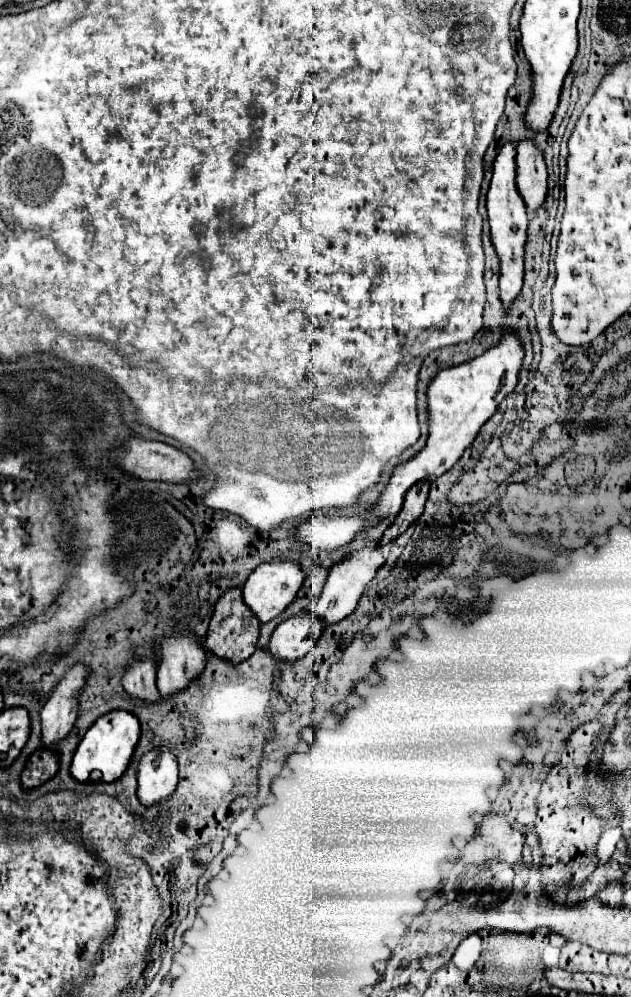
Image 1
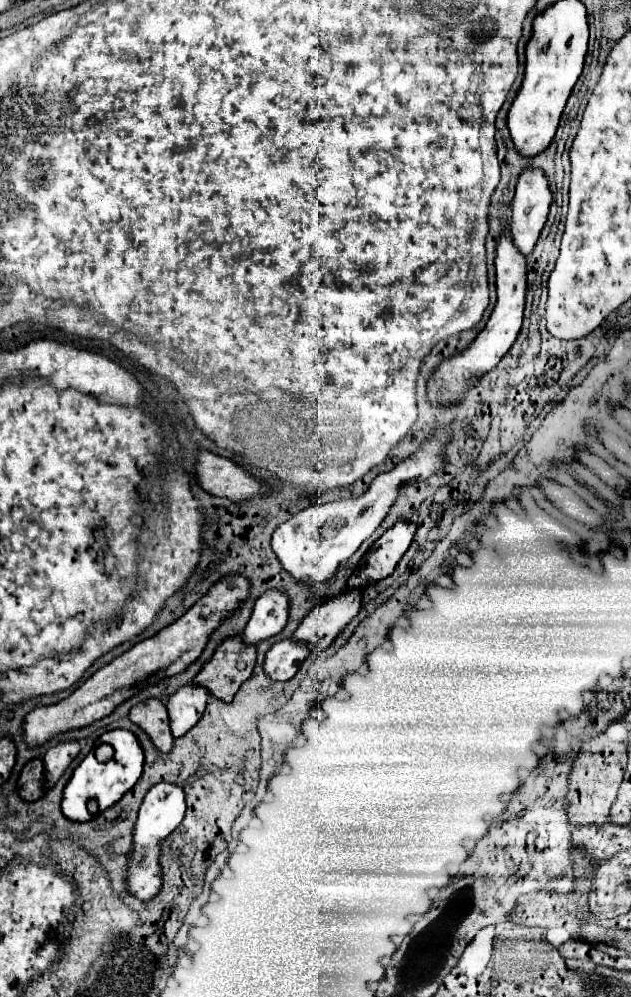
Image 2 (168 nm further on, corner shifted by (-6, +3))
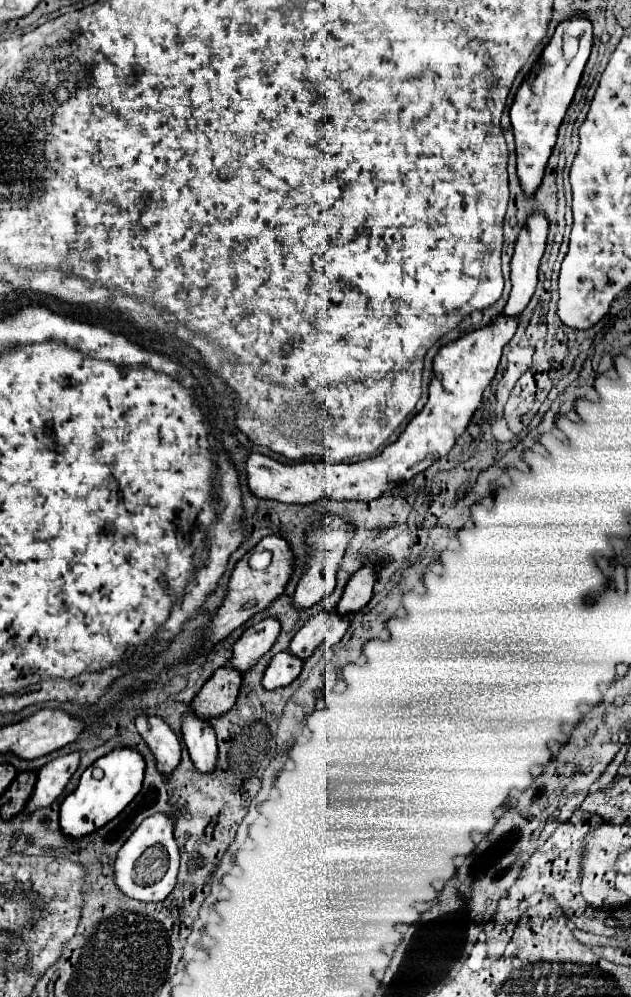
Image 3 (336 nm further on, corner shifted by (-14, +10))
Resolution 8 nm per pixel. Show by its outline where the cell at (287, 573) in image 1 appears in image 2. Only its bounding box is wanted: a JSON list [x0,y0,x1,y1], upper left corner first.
[243,592,289,646]

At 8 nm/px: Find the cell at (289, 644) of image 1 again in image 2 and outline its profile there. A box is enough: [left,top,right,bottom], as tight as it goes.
[265,638,311,682]

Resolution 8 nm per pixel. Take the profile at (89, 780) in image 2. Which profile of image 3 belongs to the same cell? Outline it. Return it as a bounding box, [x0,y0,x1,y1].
[59,747,145,839]

